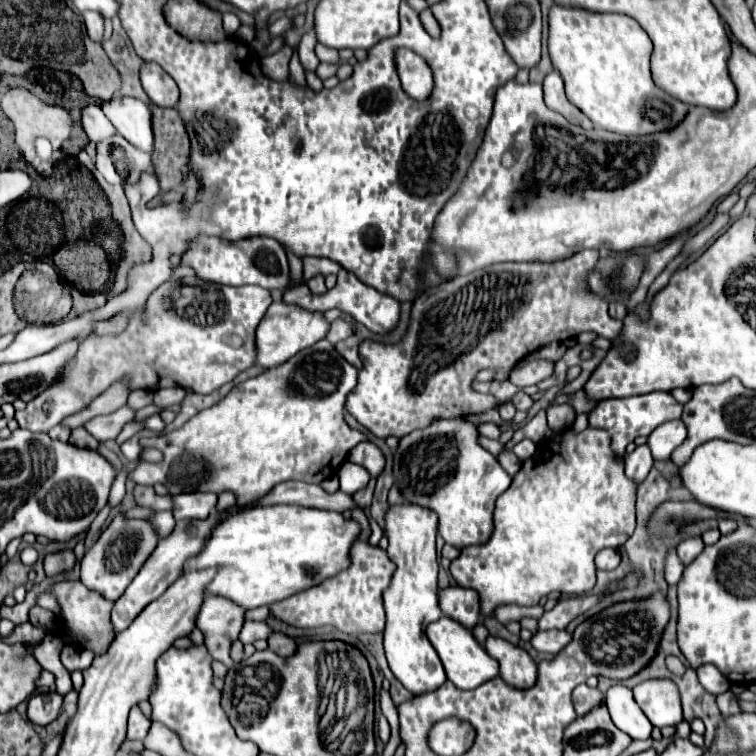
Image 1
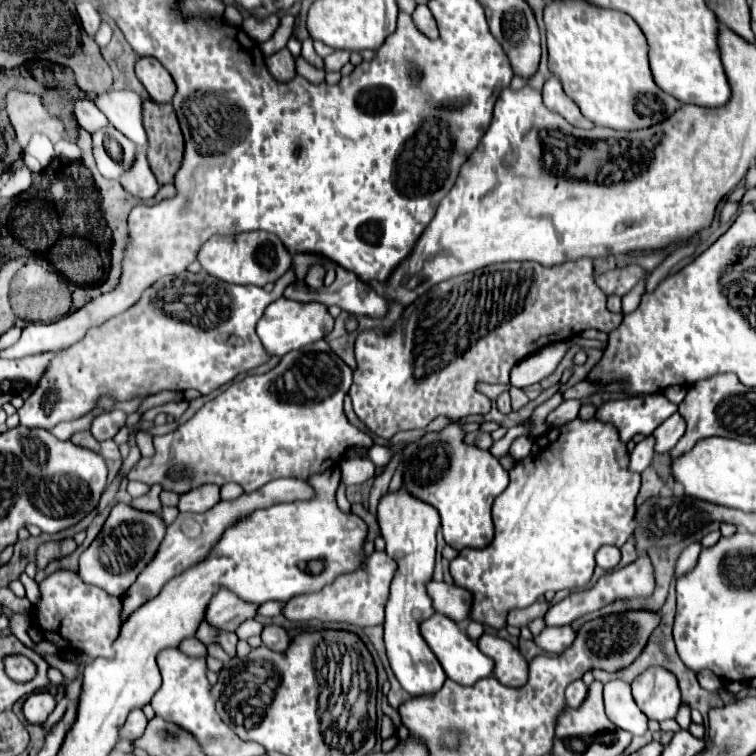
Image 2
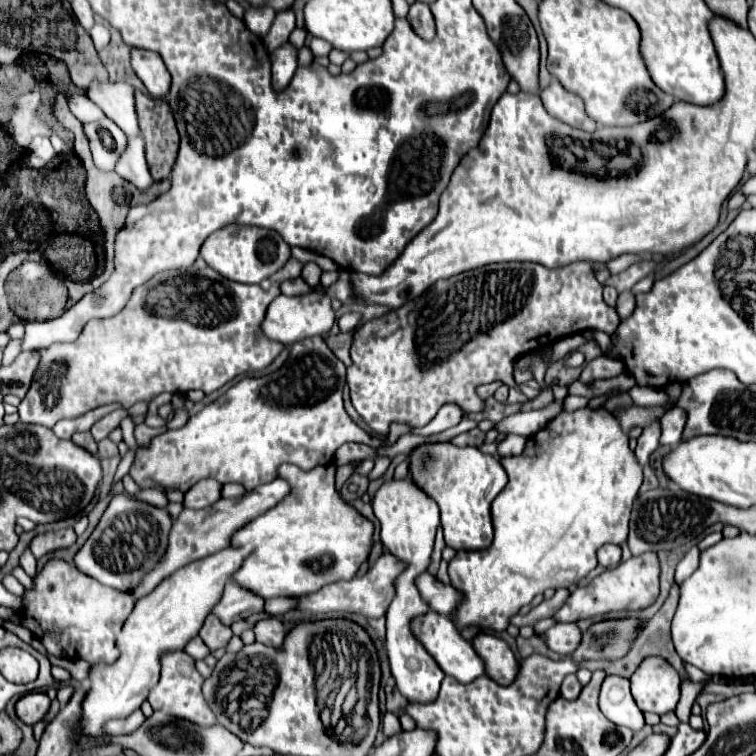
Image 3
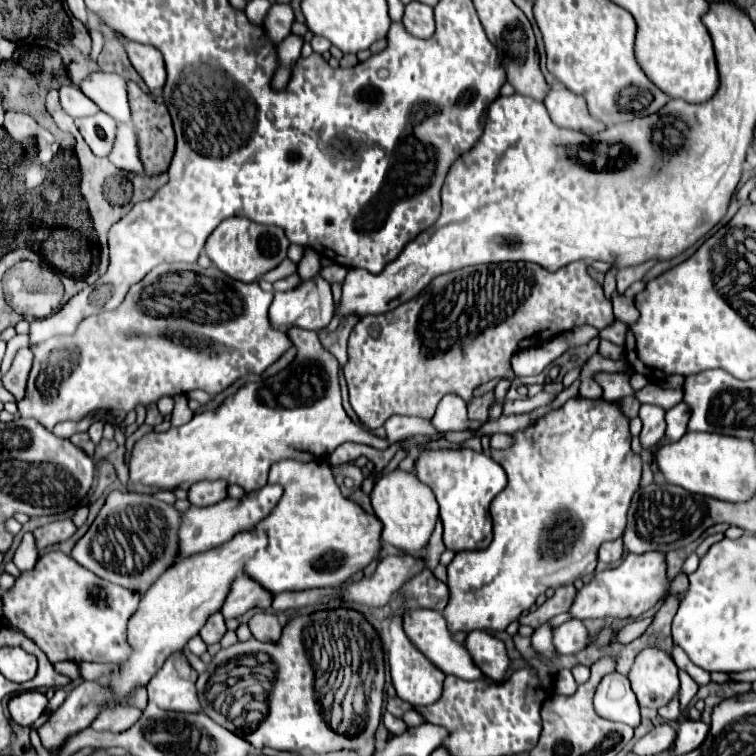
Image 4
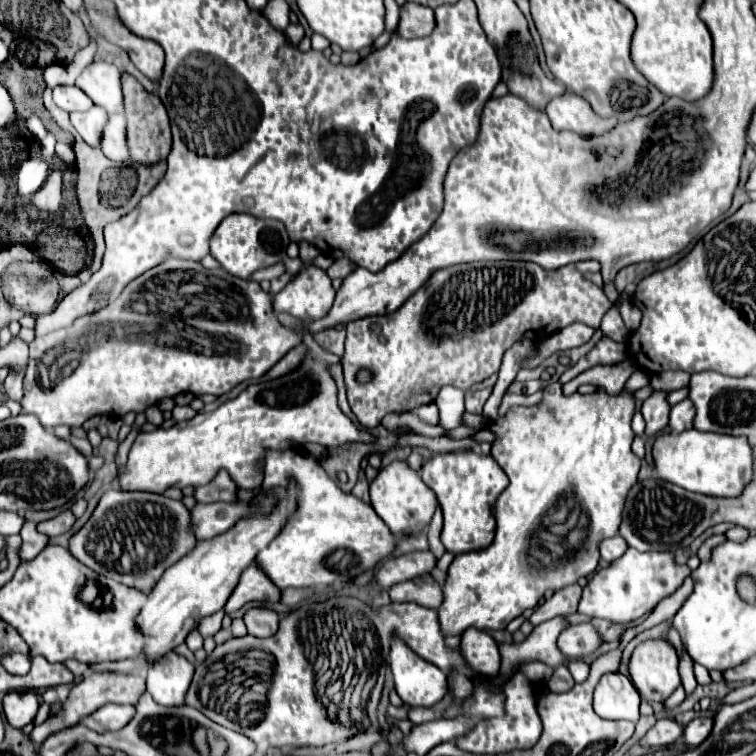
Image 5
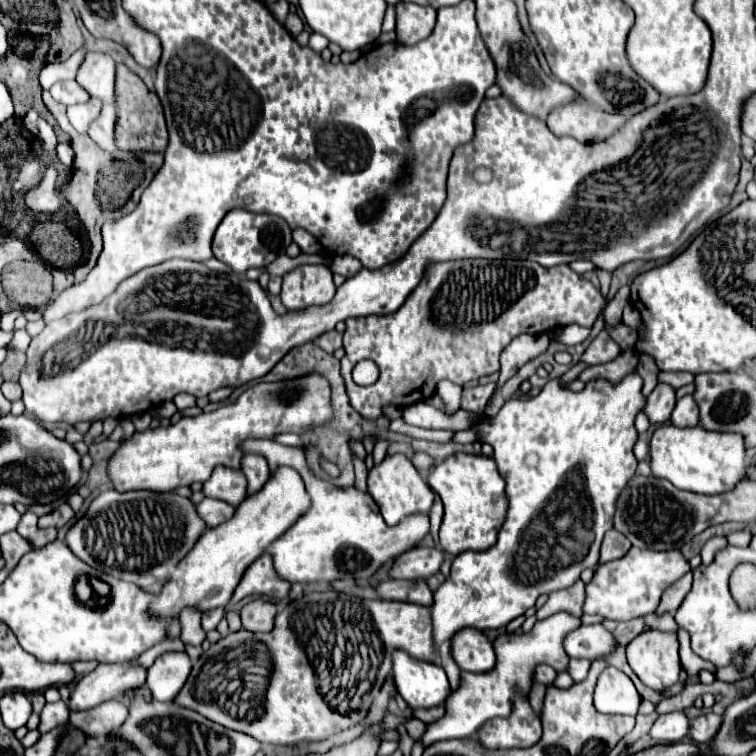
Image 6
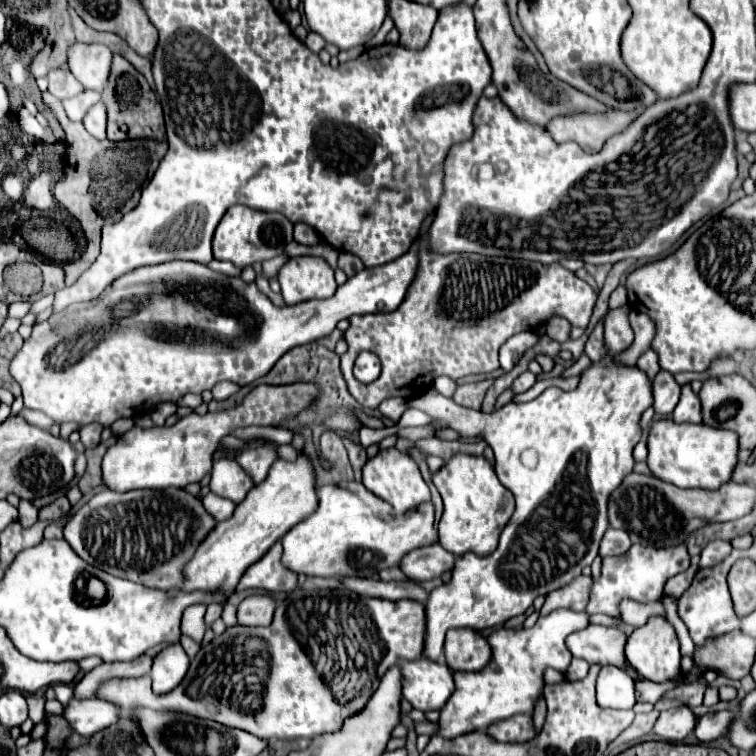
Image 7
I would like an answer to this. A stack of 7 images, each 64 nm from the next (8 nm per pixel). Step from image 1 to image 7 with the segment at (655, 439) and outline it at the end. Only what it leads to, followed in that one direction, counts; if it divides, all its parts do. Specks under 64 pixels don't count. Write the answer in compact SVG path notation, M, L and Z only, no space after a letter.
M690 384L682 386L682 396L678 406L672 412L674 422L692 422L700 424L702 422L702 412L700 412L700 398L692 392Z

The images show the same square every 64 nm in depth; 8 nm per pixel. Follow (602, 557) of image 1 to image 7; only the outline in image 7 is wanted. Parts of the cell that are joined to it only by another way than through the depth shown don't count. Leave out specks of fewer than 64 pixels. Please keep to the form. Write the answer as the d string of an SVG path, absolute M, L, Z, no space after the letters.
M608 528L604 538L602 538L602 544L600 544L600 556L614 556L614 554L624 554L628 552L630 548L630 538L624 530L614 530L614 528Z

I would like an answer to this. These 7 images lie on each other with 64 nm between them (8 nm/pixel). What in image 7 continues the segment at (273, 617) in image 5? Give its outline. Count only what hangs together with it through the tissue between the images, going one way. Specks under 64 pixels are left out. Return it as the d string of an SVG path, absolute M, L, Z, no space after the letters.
M248 596L238 606L238 624L242 626L268 626L272 622L272 614L276 610L276 602L270 596Z

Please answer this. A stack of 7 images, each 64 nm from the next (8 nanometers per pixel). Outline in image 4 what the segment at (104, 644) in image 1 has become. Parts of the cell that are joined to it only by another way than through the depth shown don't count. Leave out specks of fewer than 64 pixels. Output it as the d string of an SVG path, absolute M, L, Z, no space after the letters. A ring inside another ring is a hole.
M50 550L38 558L32 570L20 572L14 586L2 594L2 612L4 618L18 628L26 638L30 638L52 664L62 660L74 662L124 662L132 654L132 646L126 638L126 624L130 616L138 610L140 592L122 588L118 584L100 580L96 574L88 572L84 566L76 564L70 556L60 550ZM104 592L104 602L94 600Z

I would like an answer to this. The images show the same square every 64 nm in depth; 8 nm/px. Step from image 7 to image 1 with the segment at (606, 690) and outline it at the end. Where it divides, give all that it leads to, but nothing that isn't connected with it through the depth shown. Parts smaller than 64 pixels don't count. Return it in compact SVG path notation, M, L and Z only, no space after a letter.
M614 684L606 692L606 706L612 722L630 738L646 740L652 734L652 724L636 704L632 690L624 684Z

